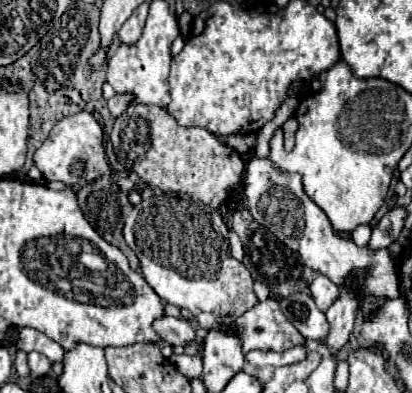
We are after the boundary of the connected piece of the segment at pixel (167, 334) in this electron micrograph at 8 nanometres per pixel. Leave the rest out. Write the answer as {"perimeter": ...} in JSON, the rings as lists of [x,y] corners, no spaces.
{"perimeter":[[[161,316],[155,318],[153,322],[153,330],[159,334],[159,338],[171,346],[179,344],[185,346],[187,342],[191,342],[195,338],[195,330],[187,320],[179,320],[173,316]]]}

